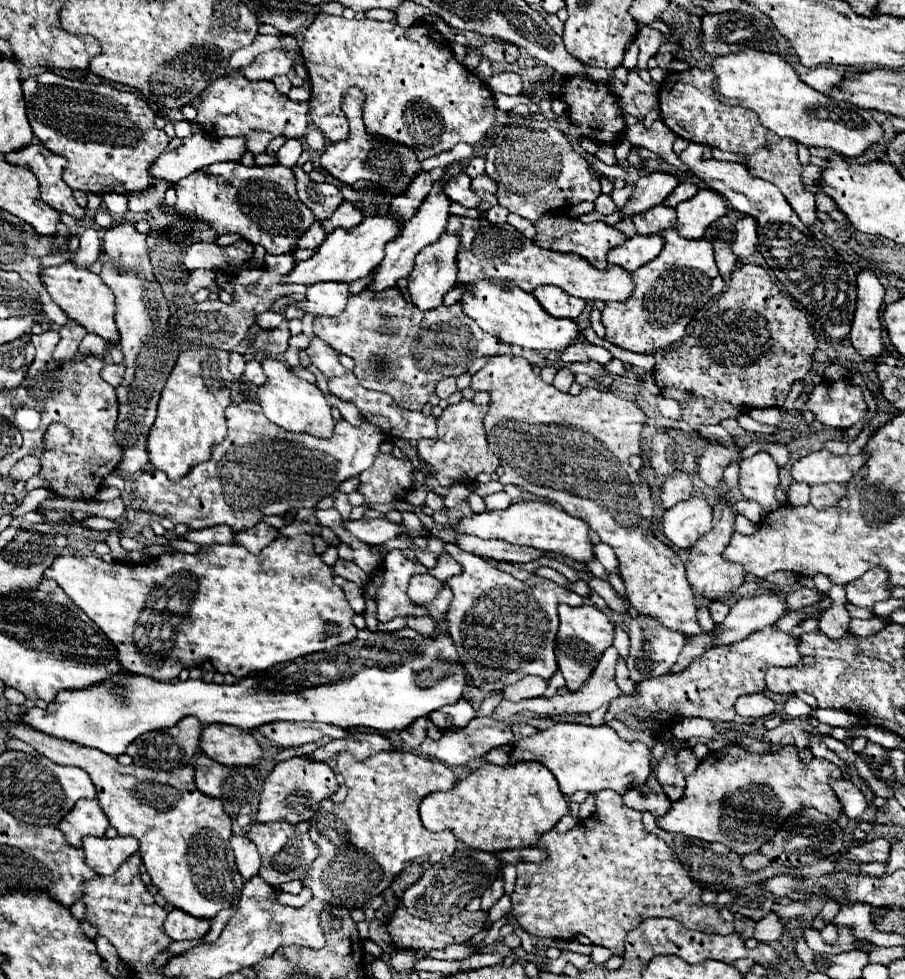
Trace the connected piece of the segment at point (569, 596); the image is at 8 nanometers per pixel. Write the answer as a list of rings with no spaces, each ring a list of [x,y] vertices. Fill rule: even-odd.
[[[452,542],[444,544],[444,552],[464,568],[460,576],[448,580],[454,600],[444,628],[458,648],[458,658],[468,672],[468,684],[482,692],[494,692],[528,674],[550,680],[558,670],[554,658],[558,604],[582,606],[584,598],[536,574],[520,582]]]

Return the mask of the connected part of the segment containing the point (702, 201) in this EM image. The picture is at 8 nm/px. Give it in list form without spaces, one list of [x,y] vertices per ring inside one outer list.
[[[698,190],[698,194],[676,206],[676,232],[688,240],[702,240],[706,228],[726,214],[722,196],[714,190]]]

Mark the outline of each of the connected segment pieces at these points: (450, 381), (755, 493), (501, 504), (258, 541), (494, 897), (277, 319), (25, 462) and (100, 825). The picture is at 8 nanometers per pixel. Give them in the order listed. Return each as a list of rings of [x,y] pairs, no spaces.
[[[454,376],[440,380],[438,386],[436,386],[436,396],[438,396],[438,398],[448,398],[448,396],[454,394],[454,392],[456,392],[456,378],[454,378]]]
[[[756,452],[752,458],[744,458],[740,462],[740,484],[738,490],[746,500],[756,500],[760,502],[768,512],[778,508],[778,502],[774,498],[774,490],[778,486],[778,466],[772,460],[772,456],[768,452]]]
[[[498,492],[498,494],[484,496],[484,504],[486,504],[486,510],[502,510],[502,508],[508,508],[512,500],[506,492]]]
[[[258,522],[252,528],[236,532],[234,534],[234,544],[246,548],[252,554],[260,554],[276,536],[278,536],[276,528],[272,528],[272,526],[264,524],[264,522]]]
[[[500,878],[500,880],[496,880],[496,882],[484,892],[480,910],[482,910],[482,912],[488,912],[488,910],[498,902],[498,898],[500,898],[502,894],[504,894],[504,882],[502,882],[502,878]]]
[[[268,310],[268,312],[256,316],[256,326],[260,326],[260,328],[278,328],[282,320],[284,320],[284,314]]]
[[[24,456],[22,460],[18,460],[12,470],[10,470],[10,478],[12,480],[28,480],[34,474],[40,472],[40,460],[36,456]]]
[[[78,800],[78,804],[64,816],[58,824],[68,844],[74,848],[82,848],[84,836],[104,836],[108,828],[108,818],[102,812],[98,800]]]

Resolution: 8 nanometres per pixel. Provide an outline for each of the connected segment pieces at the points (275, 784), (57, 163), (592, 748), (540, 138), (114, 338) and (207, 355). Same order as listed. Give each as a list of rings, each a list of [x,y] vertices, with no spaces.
[[[304,756],[278,762],[264,780],[256,822],[272,822],[272,820],[282,820],[288,824],[306,822],[314,816],[320,802],[324,798],[330,798],[336,790],[338,790],[336,774],[324,762],[312,762],[306,760]]]
[[[30,144],[28,148],[22,148],[20,152],[12,152],[4,156],[8,164],[24,166],[34,172],[34,176],[40,182],[42,200],[50,204],[50,208],[70,214],[72,218],[80,220],[84,218],[84,208],[80,208],[72,196],[72,190],[62,180],[62,168],[66,166],[66,160],[60,156],[50,156],[42,144]]]
[[[566,722],[566,724],[554,724],[548,730],[540,730],[534,736],[518,740],[512,746],[512,752],[510,752],[510,764],[518,764],[518,762],[540,762],[540,764],[544,764],[554,774],[554,778],[558,780],[560,790],[562,790],[564,796],[572,796],[578,790],[594,794],[594,792],[604,790],[604,788],[614,790],[618,794],[626,794],[630,788],[646,784],[646,780],[650,776],[650,760],[652,760],[650,754],[652,752],[646,744],[642,744],[642,742],[632,742],[630,744],[630,742],[622,740],[608,724],[586,726],[586,724]]]
[[[520,118],[514,124],[502,126],[494,136],[488,152],[486,152],[486,170],[484,170],[498,186],[496,198],[506,210],[530,220],[538,222],[546,212],[570,208],[580,202],[594,202],[600,196],[600,180],[588,170],[588,162],[572,148],[566,136],[552,126],[550,122]]]
[[[64,262],[62,266],[42,270],[40,278],[46,284],[46,290],[52,296],[52,300],[66,312],[66,316],[70,320],[84,326],[84,330],[88,334],[96,334],[110,344],[116,344],[120,340],[118,328],[114,324],[114,294],[100,280],[98,274],[92,274],[88,268],[84,268],[84,270],[76,268],[72,262]]]
[[[186,350],[178,356],[176,366],[162,390],[158,416],[150,428],[146,452],[148,468],[162,470],[172,482],[178,482],[194,466],[210,460],[214,446],[226,438],[224,410],[230,406],[228,352],[222,350]]]

